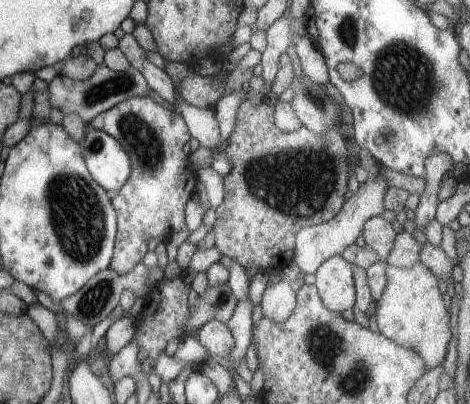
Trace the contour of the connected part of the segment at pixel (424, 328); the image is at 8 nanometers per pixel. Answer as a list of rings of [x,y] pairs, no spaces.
[[[422,263],[400,268],[386,265],[387,284],[374,303],[377,332],[406,349],[412,349],[425,364],[425,372],[440,364],[446,355],[446,345],[454,334],[452,317],[442,303],[441,283]]]

